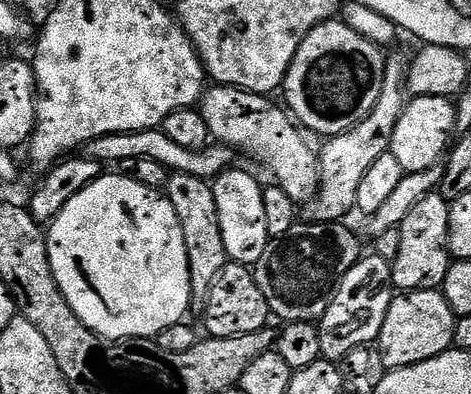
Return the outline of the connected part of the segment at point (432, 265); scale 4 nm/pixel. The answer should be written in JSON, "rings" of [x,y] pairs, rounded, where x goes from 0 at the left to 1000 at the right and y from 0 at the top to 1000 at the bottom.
{"rings":[[[915,492],[875,525],[858,553],[849,594],[849,645],[832,665],[832,706],[839,734],[854,741],[911,741],[936,734],[960,668],[953,635],[955,523],[934,492]]]}

